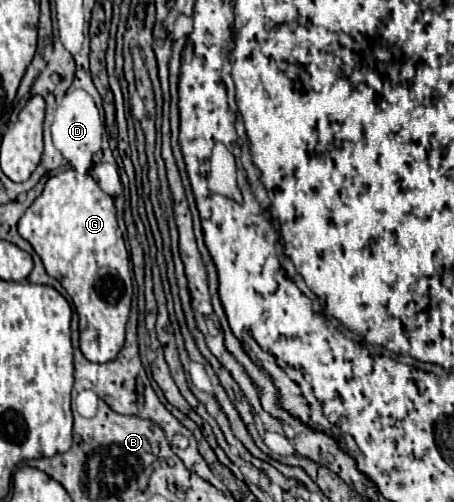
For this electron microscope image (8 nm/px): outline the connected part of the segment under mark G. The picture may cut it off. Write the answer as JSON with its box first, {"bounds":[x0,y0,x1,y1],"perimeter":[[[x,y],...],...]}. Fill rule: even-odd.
{"bounds":[19,169,131,363],"perimeter":[[[67,169],[47,179],[43,193],[19,219],[19,235],[31,243],[35,253],[41,257],[47,275],[55,277],[71,297],[79,313],[79,345],[83,355],[93,363],[113,361],[125,341],[125,323],[131,309],[131,273],[129,253],[123,235],[117,227],[113,197],[107,195],[91,175],[75,173]]]}

